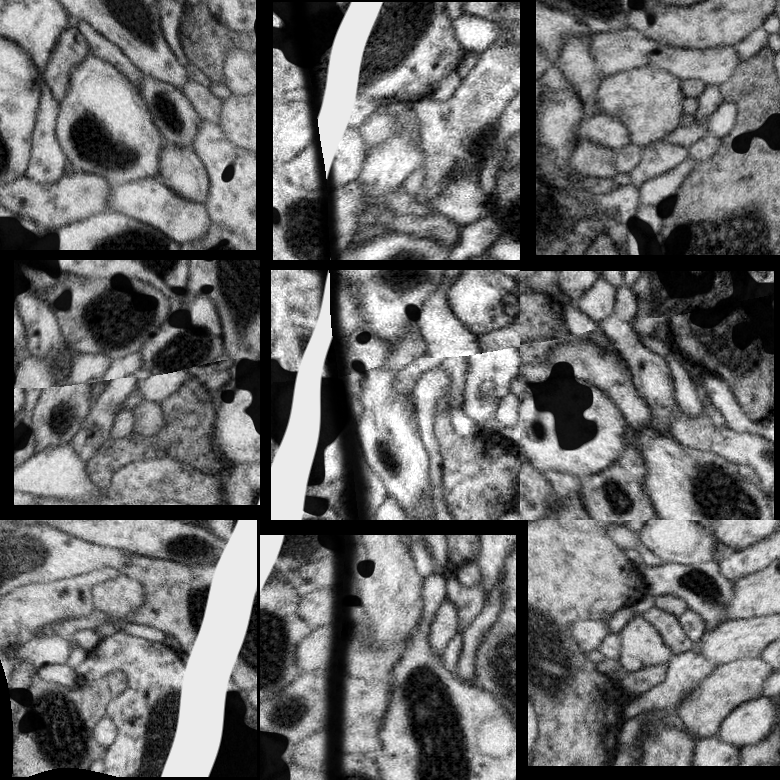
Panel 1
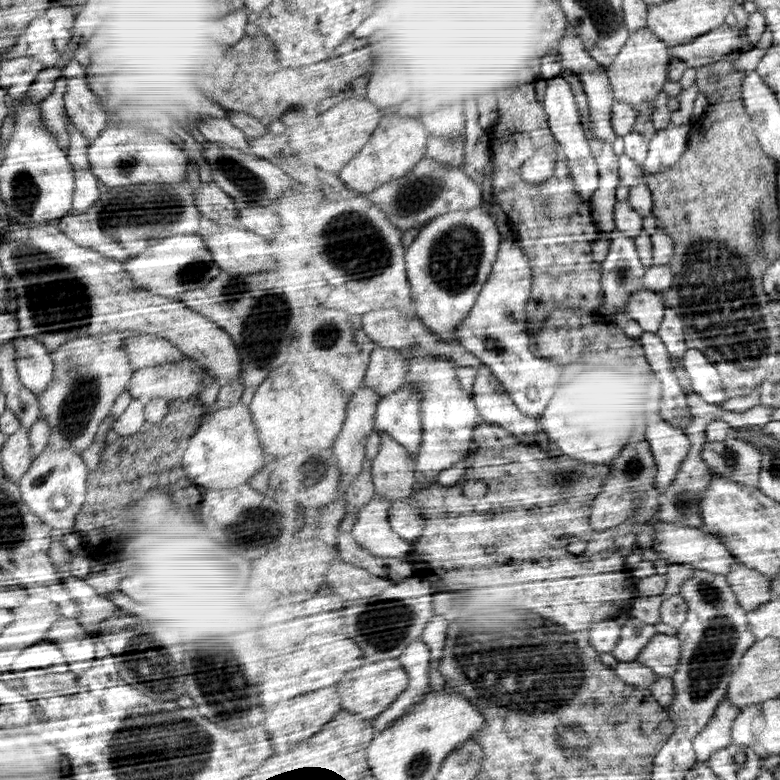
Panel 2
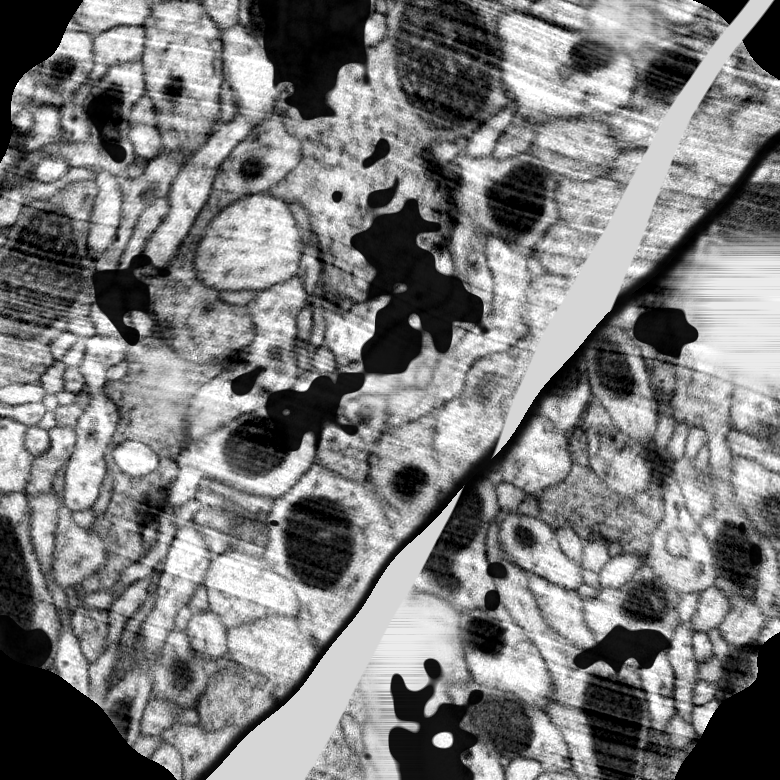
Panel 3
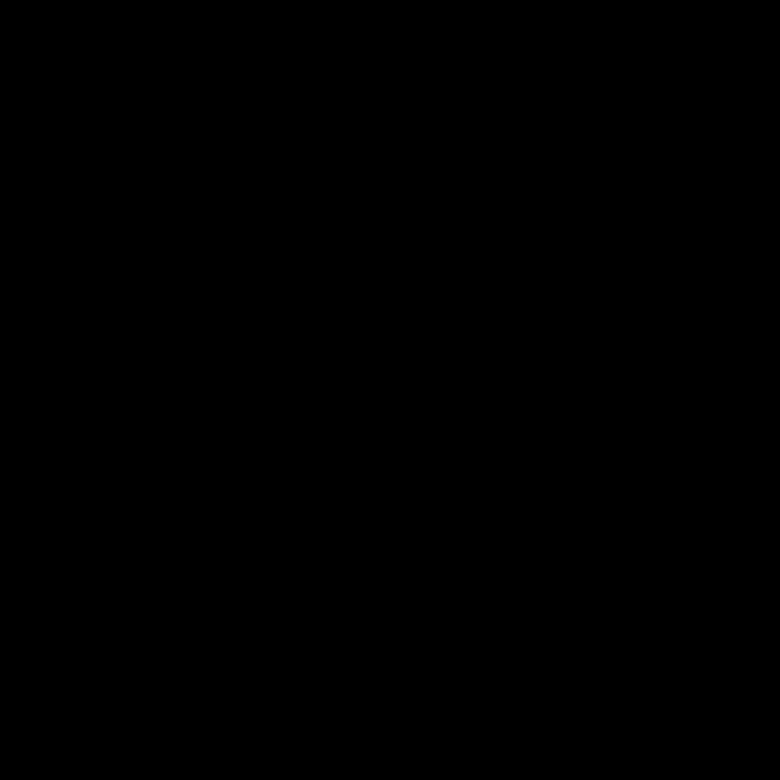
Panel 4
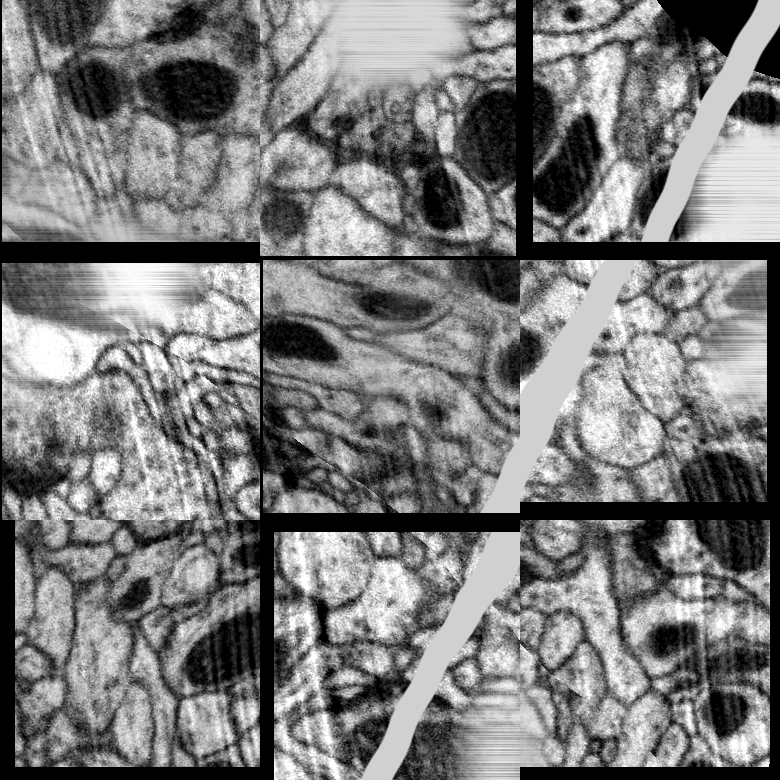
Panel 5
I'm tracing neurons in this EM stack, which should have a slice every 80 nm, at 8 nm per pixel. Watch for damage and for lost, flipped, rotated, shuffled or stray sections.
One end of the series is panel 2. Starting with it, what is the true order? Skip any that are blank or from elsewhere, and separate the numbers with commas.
2, 3, 1, 5

